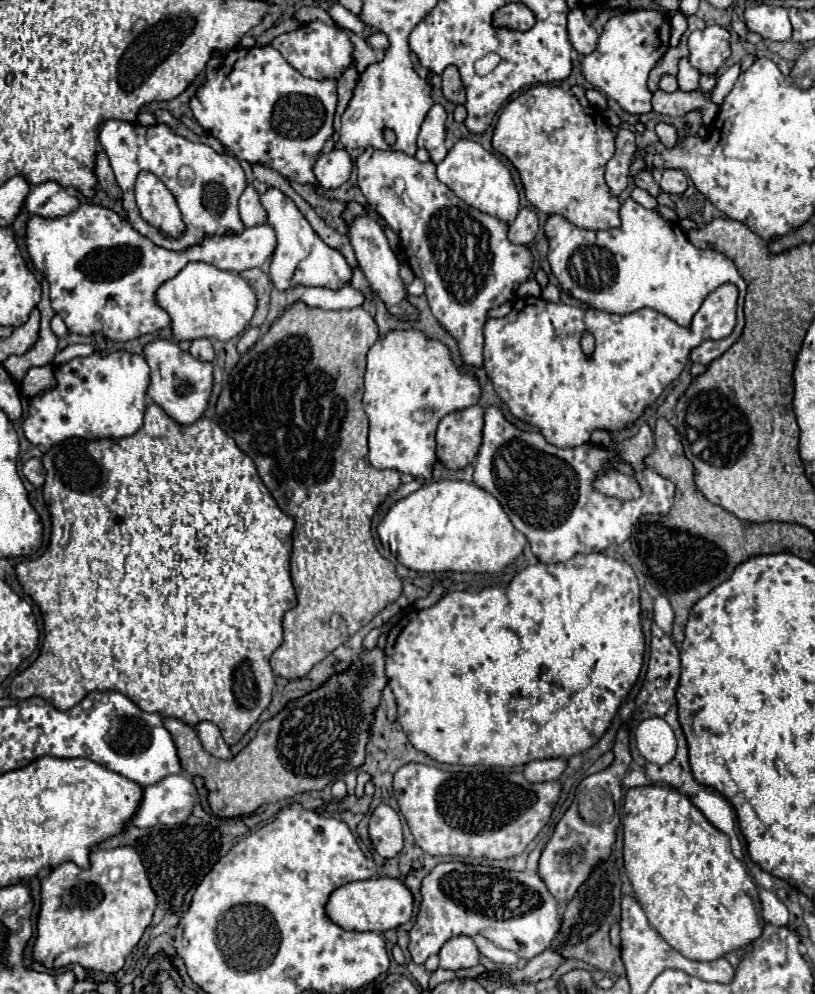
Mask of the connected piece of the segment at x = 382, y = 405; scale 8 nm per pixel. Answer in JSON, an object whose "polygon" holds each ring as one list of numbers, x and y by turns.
{"polygon":[[418,328,388,330,368,350,368,370,364,376,362,404,370,420,370,464,378,470,392,468,428,480,438,462,434,442,438,422,448,412,474,406,480,394,478,378,454,364,444,342,428,338]]}

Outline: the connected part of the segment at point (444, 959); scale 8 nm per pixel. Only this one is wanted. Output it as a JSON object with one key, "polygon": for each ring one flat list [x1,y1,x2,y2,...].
{"polygon":[[454,936,440,948,438,956,442,968,458,970,458,968,470,968,478,964,480,952,470,936]]}

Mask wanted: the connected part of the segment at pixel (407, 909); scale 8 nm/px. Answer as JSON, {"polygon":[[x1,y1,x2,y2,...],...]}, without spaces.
{"polygon":[[370,878,362,882,350,882,332,892,326,912,328,916,346,930,372,930,372,932,386,932,406,924,412,918,414,910,414,894,410,888,398,878]]}

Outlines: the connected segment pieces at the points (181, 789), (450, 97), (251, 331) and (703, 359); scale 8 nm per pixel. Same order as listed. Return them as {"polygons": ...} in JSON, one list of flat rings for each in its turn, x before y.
{"polygons":[[[172,774,152,786,146,786,130,824,150,828,158,824,174,826,184,822,194,806,192,790,194,784,184,774]],[[448,66,442,72,442,92,444,92,444,98,448,102,454,102,454,104,464,104,466,102,464,84,462,84,462,78,460,78,456,66]],[[248,328,248,330,240,336,240,340,238,340,238,352,244,354,248,348,252,348,252,346,256,344,258,336,260,336,260,330,258,330,258,328]],[[740,324,736,328,736,332,732,332,728,338,724,340,716,340,716,342,702,342,700,346,696,346,692,352,690,352,690,360,692,362,700,362,700,364,710,364,712,360,716,360,718,356,722,356,732,344,734,340,740,336]]]}

